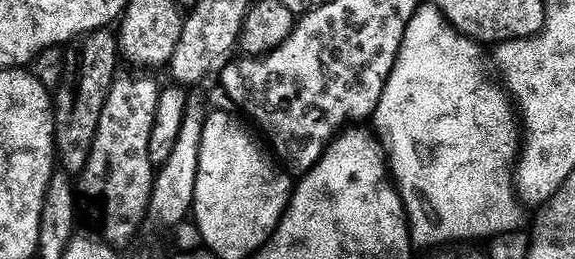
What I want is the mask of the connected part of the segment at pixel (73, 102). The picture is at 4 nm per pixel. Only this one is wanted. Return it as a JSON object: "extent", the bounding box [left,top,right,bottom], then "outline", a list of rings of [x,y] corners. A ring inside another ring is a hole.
{"extent":[53,27,121,175],"outline":[[[111,27],[94,29],[82,38],[83,51],[78,58],[79,82],[70,93],[63,89],[53,101],[55,110],[55,147],[62,168],[71,175],[81,175],[89,163],[93,139],[97,135],[97,123],[101,123],[101,111],[105,107],[107,92],[111,90],[121,67],[121,42]]]}

